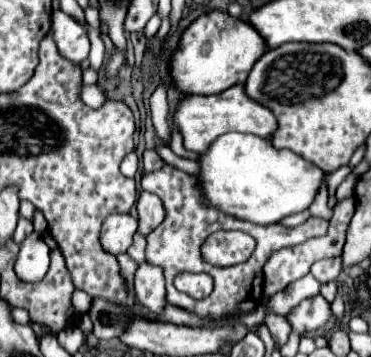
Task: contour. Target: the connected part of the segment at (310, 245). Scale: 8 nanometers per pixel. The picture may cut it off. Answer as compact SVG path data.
M345 198L343 202L337 202L335 208L333 208L333 220L329 222L327 236L313 238L313 240L307 240L303 244L297 244L297 246L291 246L291 248L281 248L281 250L273 252L263 266L263 290L265 290L265 294L273 296L273 294L281 292L283 288L287 288L291 282L303 278L305 274L309 274L309 268L311 268L313 262L339 256L341 250L343 250L343 244L345 244L345 232L347 232L347 226L351 222L353 212L355 212L355 200Z

